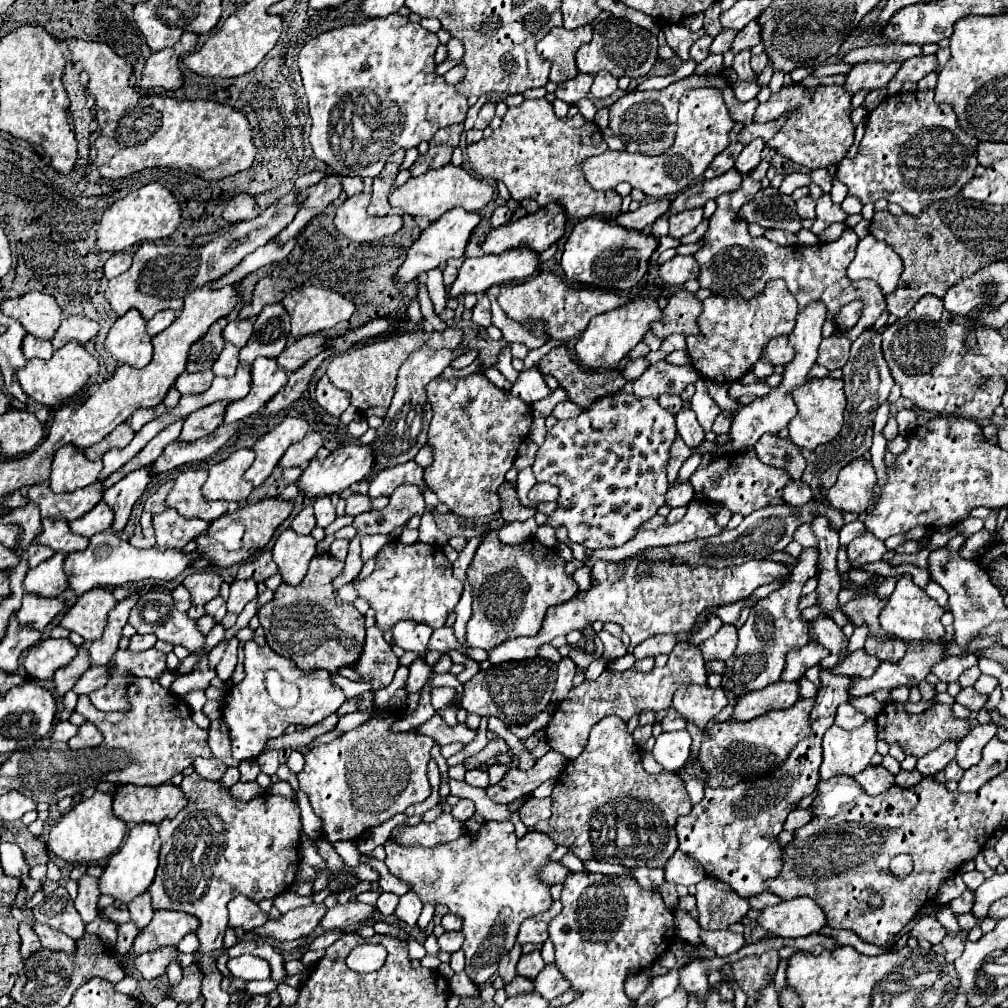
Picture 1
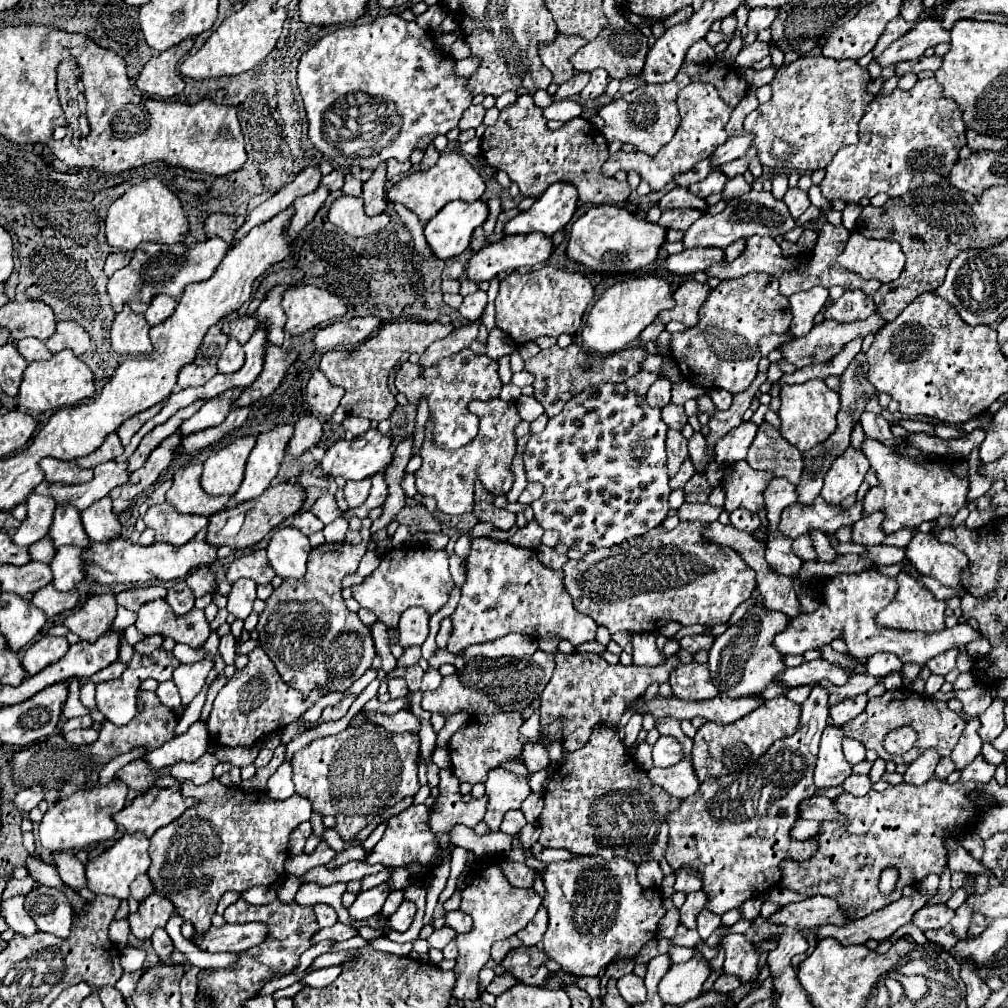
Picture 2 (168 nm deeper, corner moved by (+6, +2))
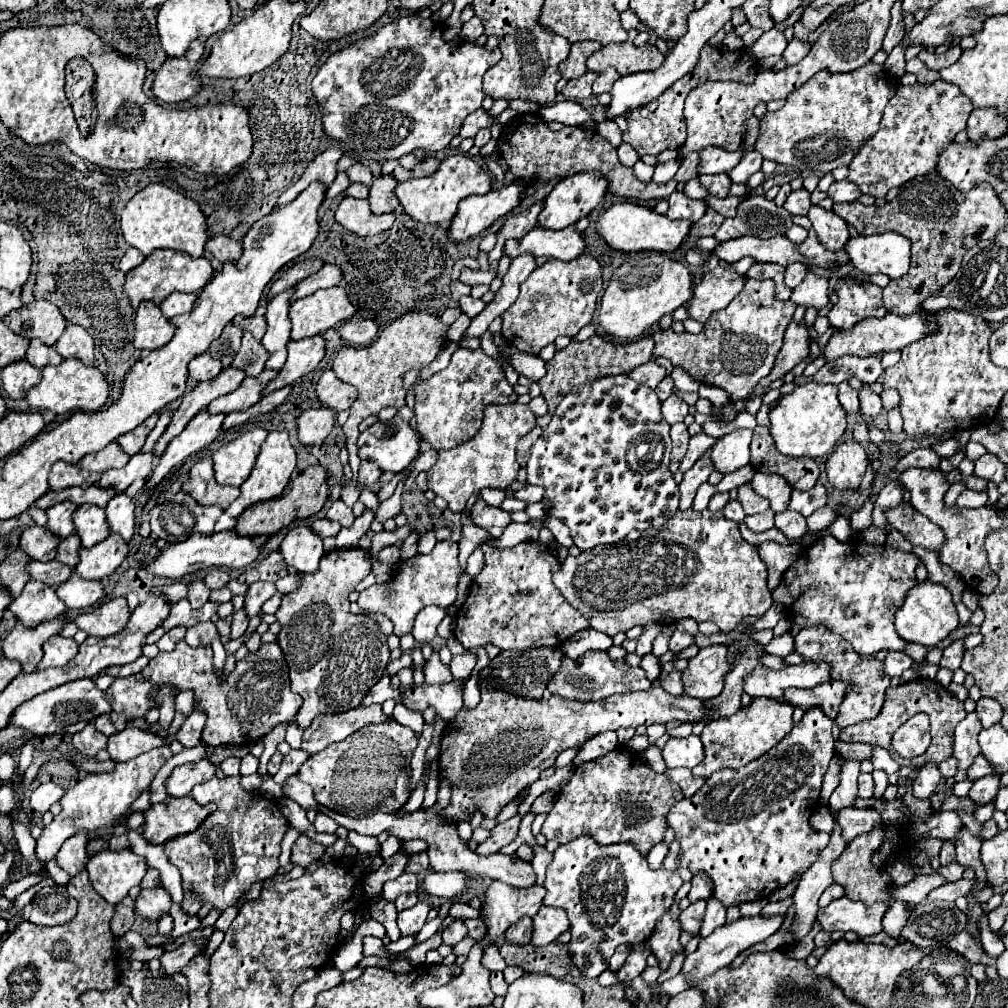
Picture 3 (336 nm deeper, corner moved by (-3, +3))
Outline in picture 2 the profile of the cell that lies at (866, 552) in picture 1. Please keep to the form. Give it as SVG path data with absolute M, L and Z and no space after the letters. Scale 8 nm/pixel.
M874 511L868 517L862 517L858 523L854 523L852 541L864 547L880 545L886 537L882 531L882 521L884 521L884 511Z

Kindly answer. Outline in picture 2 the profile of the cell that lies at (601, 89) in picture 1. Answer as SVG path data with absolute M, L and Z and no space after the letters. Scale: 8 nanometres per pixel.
M596 69L596 71L592 71L590 83L582 89L582 93L580 93L580 95L582 95L584 99L596 99L596 97L600 97L600 95L604 93L604 89L606 89L608 81L610 81L608 73L606 73L604 69Z

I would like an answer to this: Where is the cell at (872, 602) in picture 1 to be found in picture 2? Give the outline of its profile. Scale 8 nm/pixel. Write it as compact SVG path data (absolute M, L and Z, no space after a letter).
M876 567L850 573L850 575L834 575L834 577L820 577L816 579L816 587L820 593L820 607L814 613L798 615L790 621L790 625L774 637L774 647L780 653L790 655L802 655L808 649L818 649L826 643L832 643L834 639L844 639L848 645L848 651L854 657L872 657L874 653L896 653L902 663L918 663L926 665L930 657L936 657L938 653L944 653L946 649L954 649L958 645L966 645L978 637L982 637L978 631L974 631L970 625L960 623L952 629L944 629L938 633L906 633L906 631L890 631L876 625L874 617L880 609L884 609L896 595L898 583L894 577L882 575Z

